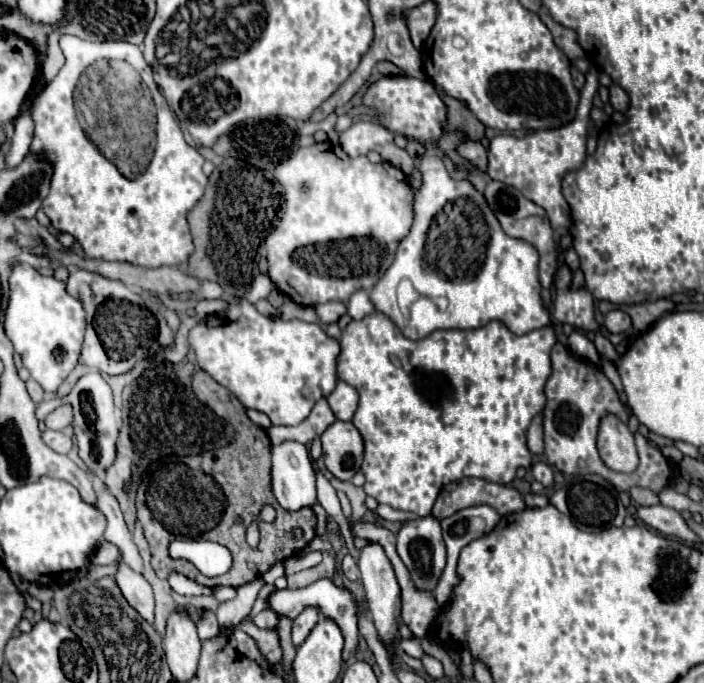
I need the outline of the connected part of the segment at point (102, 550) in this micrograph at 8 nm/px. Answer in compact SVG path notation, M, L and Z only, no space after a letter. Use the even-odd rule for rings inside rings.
M100 544L100 548L92 554L90 564L112 564L116 560L116 550L110 544Z

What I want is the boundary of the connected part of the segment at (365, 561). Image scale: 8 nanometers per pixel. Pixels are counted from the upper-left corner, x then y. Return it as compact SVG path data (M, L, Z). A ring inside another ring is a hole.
M368 542L362 550L360 550L360 560L358 560L360 572L362 572L362 584L366 590L366 598L368 598L368 608L374 620L374 626L382 638L382 642L392 642L398 622L400 622L400 588L392 570L390 560L384 554L384 548L376 542Z

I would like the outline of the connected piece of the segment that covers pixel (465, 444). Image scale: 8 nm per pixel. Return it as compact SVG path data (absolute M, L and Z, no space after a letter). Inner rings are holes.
M372 312L372 314L364 316L362 320L352 320L342 332L340 356L338 356L336 368L338 368L340 380L352 384L360 396L358 410L352 418L352 424L358 428L358 432L362 434L362 440L364 440L364 462L362 462L362 474L366 476L364 492L368 496L374 496L378 502L388 504L396 510L408 510L408 512L416 512L418 516L428 516L440 488L454 482L454 480L460 480L466 476L476 476L476 478L492 480L496 484L510 484L516 476L516 470L520 466L528 468L532 462L532 454L526 448L526 428L532 422L532 418L542 412L542 408L546 404L544 386L546 386L548 376L552 374L550 352L552 352L554 344L556 344L556 334L550 326L540 328L540 330L532 330L524 336L516 336L516 334L508 332L504 328L504 324L492 320L486 326L476 328L476 330L436 330L422 340L410 340L410 338L404 338L400 334L398 326L382 312Z

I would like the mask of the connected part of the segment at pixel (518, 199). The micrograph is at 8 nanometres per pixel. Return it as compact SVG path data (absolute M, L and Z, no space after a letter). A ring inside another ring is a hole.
M494 180L486 186L484 198L486 198L488 206L492 208L492 212L496 214L496 218L500 220L500 224L508 236L522 238L522 240L526 240L538 248L538 252L540 252L540 262L538 262L540 284L542 284L542 288L552 288L554 276L558 270L558 254L556 254L554 232L552 232L552 226L548 222L546 212L540 206L532 204L532 200L528 200L520 190L506 186L506 184L500 184L500 182L494 182Z

